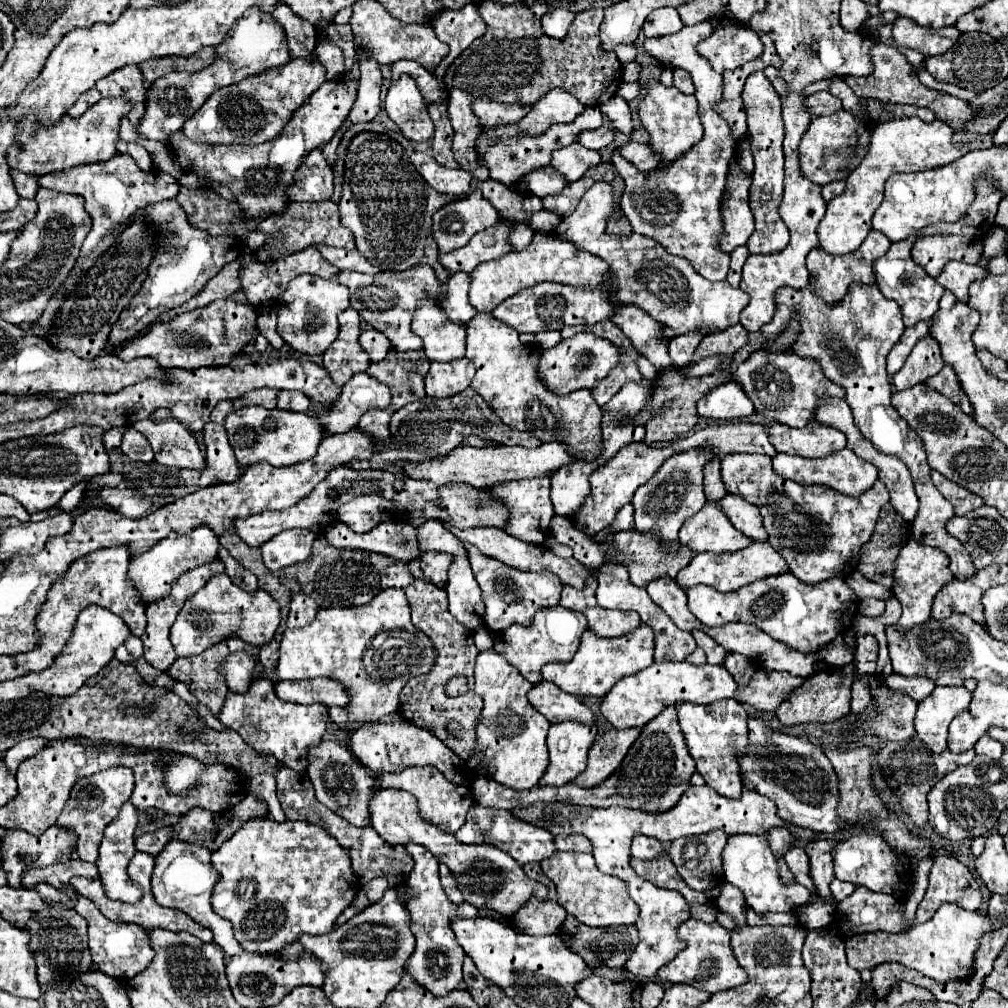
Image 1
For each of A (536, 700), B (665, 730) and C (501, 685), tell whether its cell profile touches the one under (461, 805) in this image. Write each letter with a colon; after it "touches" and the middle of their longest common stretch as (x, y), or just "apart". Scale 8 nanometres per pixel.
A: apart
B: touches (470, 793)
C: apart

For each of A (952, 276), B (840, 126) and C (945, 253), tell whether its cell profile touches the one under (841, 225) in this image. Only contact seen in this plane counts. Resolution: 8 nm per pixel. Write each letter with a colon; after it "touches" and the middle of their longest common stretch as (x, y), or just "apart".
A: apart
B: touches (865, 152)
C: apart

